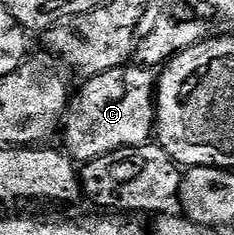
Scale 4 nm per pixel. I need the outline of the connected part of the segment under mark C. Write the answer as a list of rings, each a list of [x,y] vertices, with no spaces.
[[[129,63],[119,69],[103,71],[99,75],[88,78],[81,90],[72,94],[69,108],[63,118],[63,133],[65,129],[64,152],[73,158],[74,162],[84,163],[94,161],[96,157],[107,155],[111,151],[119,151],[127,147],[150,144],[155,133],[155,94],[157,77],[152,68],[140,68]]]

